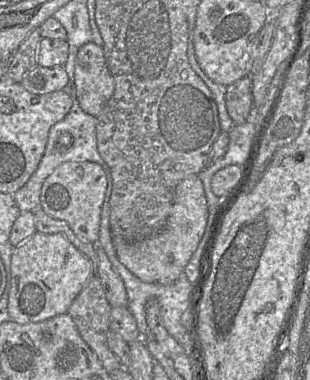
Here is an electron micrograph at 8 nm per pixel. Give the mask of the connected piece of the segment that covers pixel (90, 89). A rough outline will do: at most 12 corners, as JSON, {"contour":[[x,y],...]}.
{"contour":[[102,47],[79,48],[74,83],[81,109],[97,117],[114,92]]}

